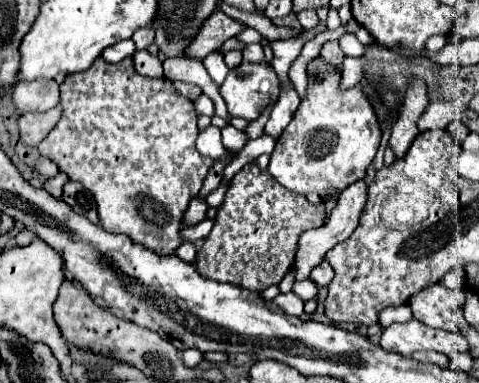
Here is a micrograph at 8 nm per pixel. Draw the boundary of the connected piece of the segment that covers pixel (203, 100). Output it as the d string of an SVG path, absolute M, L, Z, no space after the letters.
M201 94L197 100L193 100L193 104L195 104L197 114L205 114L205 116L213 116L215 114L215 106L205 94Z

